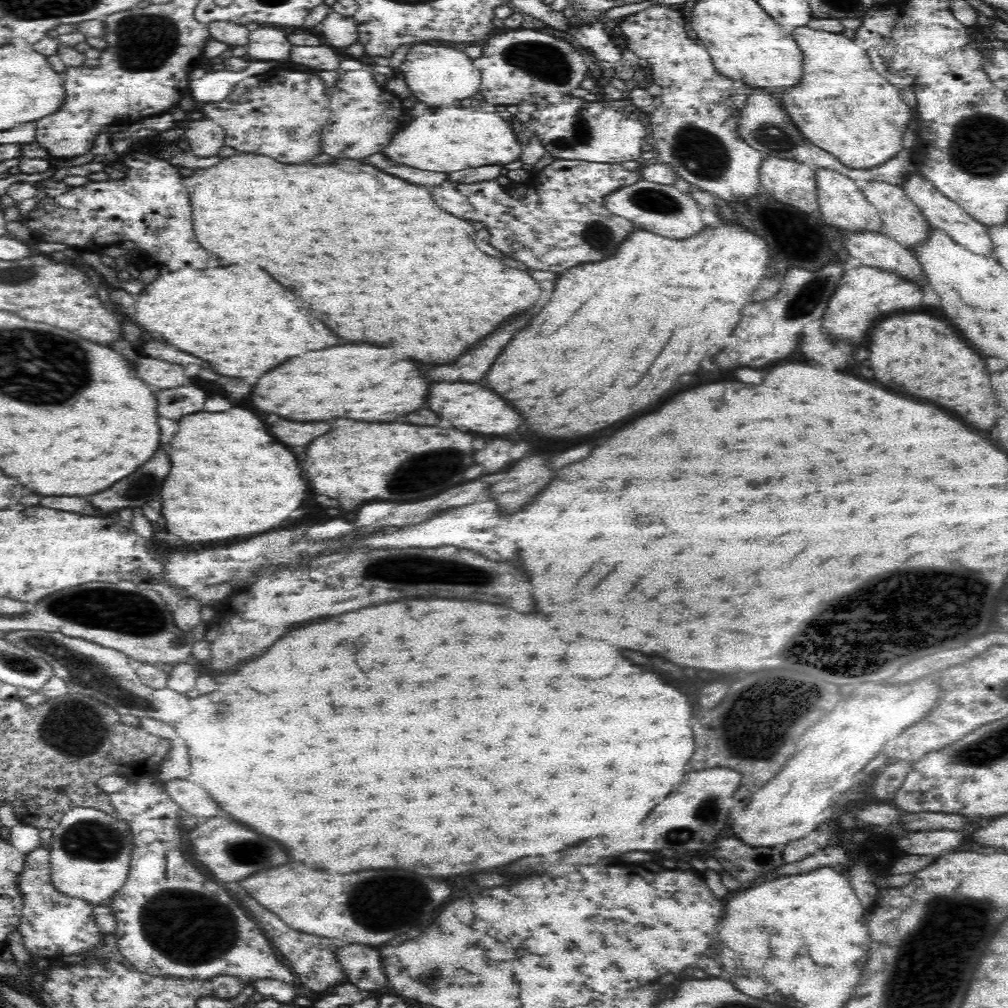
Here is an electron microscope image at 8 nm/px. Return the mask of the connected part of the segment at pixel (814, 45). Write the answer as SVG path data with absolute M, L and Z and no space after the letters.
M807 26L795 28L791 36L804 52L804 76L802 84L778 95L793 123L812 144L834 154L838 160L850 168L874 168L878 164L894 158L903 147L903 136L912 114L910 106L902 101L900 89L880 76L872 68L870 59L852 36L840 36L830 32L818 32Z

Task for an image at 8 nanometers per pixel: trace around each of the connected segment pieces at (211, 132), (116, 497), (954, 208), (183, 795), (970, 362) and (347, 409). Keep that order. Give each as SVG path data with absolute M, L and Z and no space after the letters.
M188 120L182 126L184 136L181 136L181 138L190 142L192 154L198 156L198 158L214 156L224 146L226 131L213 120Z
M158 450L138 472L120 480L112 488L88 496L88 500L102 512L114 512L122 508L136 508L154 500L162 488L160 482L170 472L170 460L164 450Z
M919 172L910 174L908 180L901 186L907 197L918 205L932 228L943 230L956 244L963 245L966 250L978 256L993 256L994 245L992 245L992 239L986 231L986 225L972 218L961 206L958 206L958 203L938 192L938 189Z
M187 778L170 780L164 787L170 798L190 816L204 816L204 818L228 816L222 808L218 808L218 804L202 790L201 786L188 782Z
M927 312L889 316L890 320L881 317L873 326L874 332L868 332L868 362L876 374L874 380L888 390L928 400L936 406L952 410L966 426L974 430L988 430L998 420L998 416L994 416L994 392L990 392L986 364L974 352L974 348L960 340L946 322L928 316Z
M344 344L296 356L258 380L250 406L296 422L322 422L330 418L392 422L398 416L422 408L428 380L420 376L420 370L414 370L416 366L408 358L396 358L392 354L388 360L382 352L384 348L378 346Z

